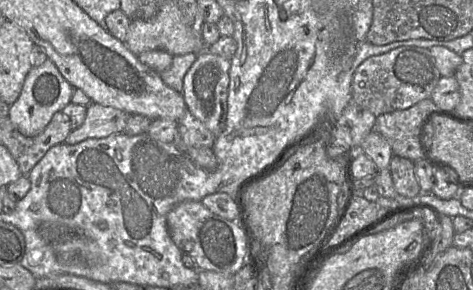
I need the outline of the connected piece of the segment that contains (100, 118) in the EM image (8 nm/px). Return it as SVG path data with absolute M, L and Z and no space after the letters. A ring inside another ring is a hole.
M91 102L84 123L72 130L65 143L78 144L86 139L105 138L124 131L130 114L113 107Z

